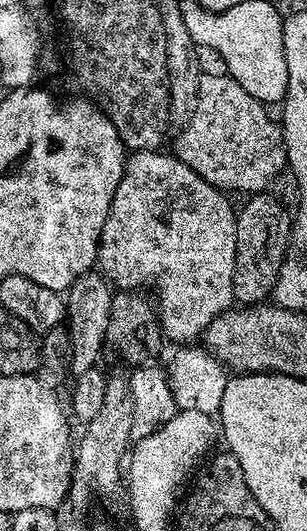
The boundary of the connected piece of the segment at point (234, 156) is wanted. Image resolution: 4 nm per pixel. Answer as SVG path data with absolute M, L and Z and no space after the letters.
M230 74L201 75L195 106L188 122L175 138L173 153L197 176L224 192L247 190L248 195L262 194L267 185L285 170L283 127L267 115L268 107L258 102Z

